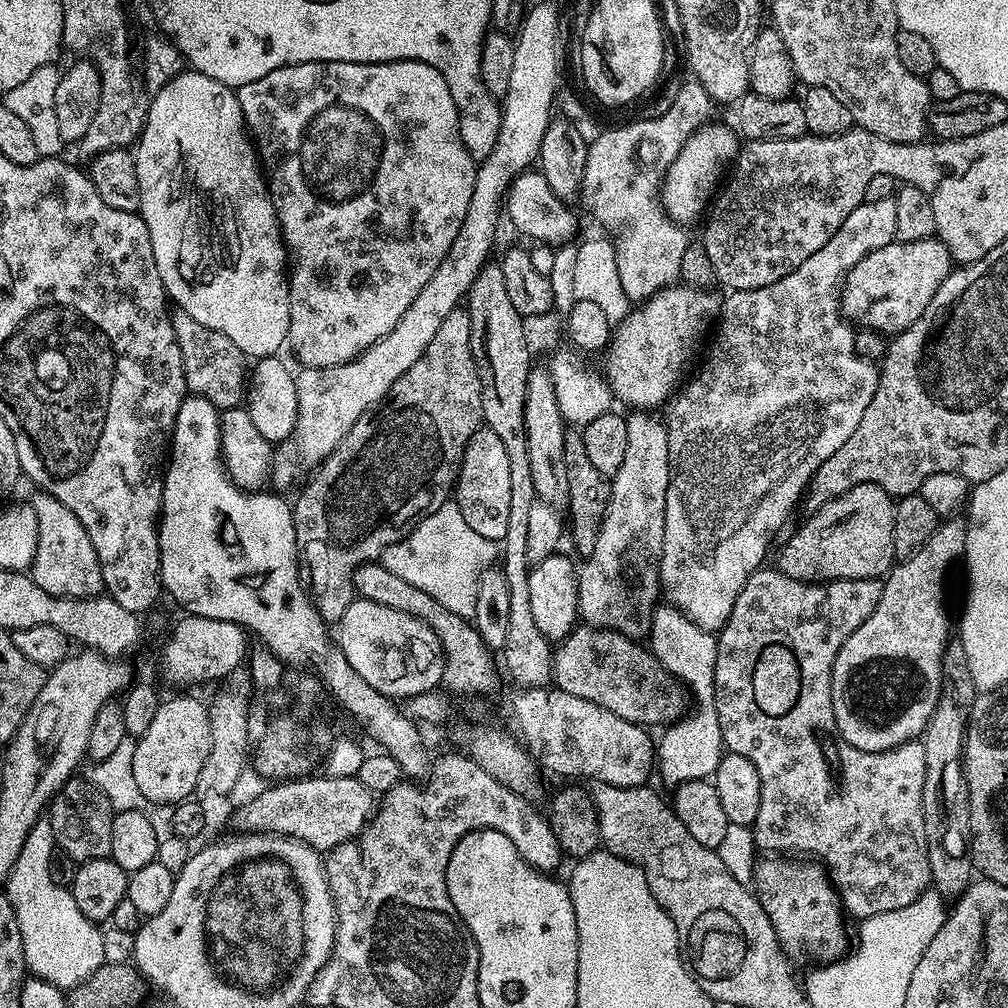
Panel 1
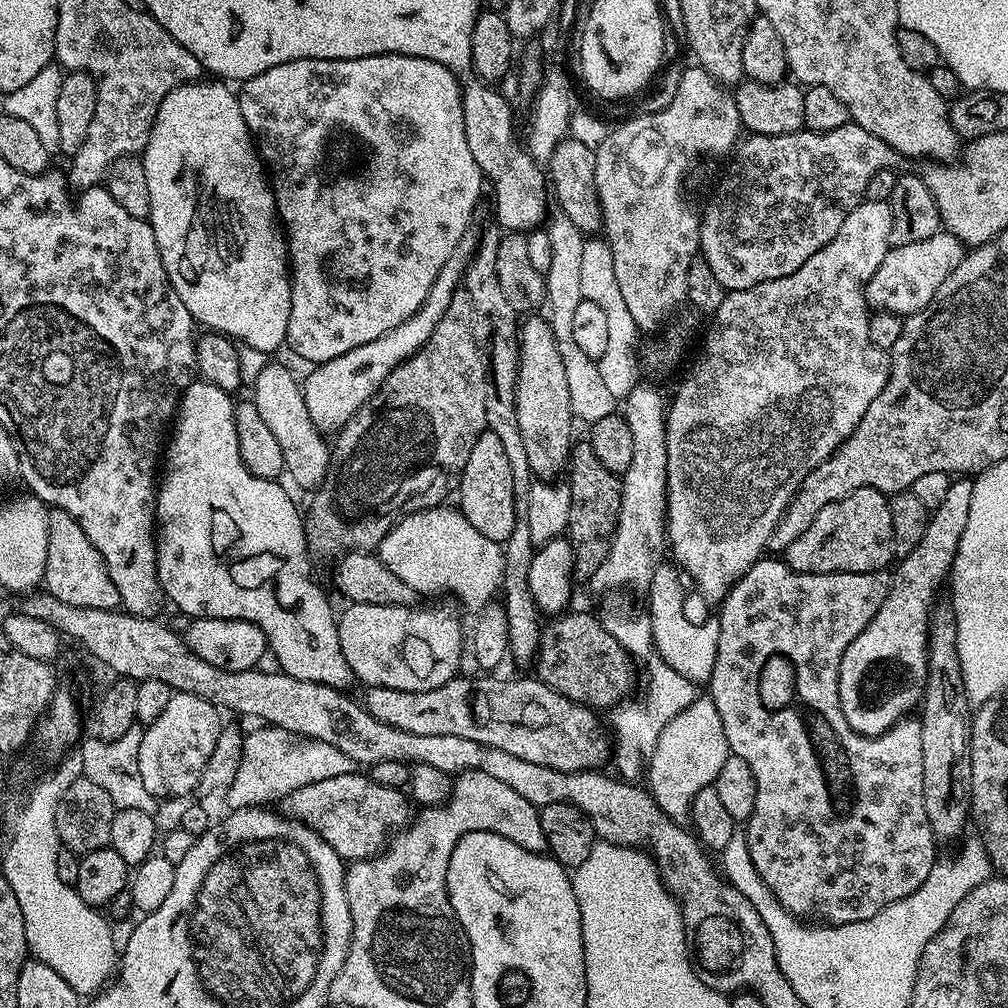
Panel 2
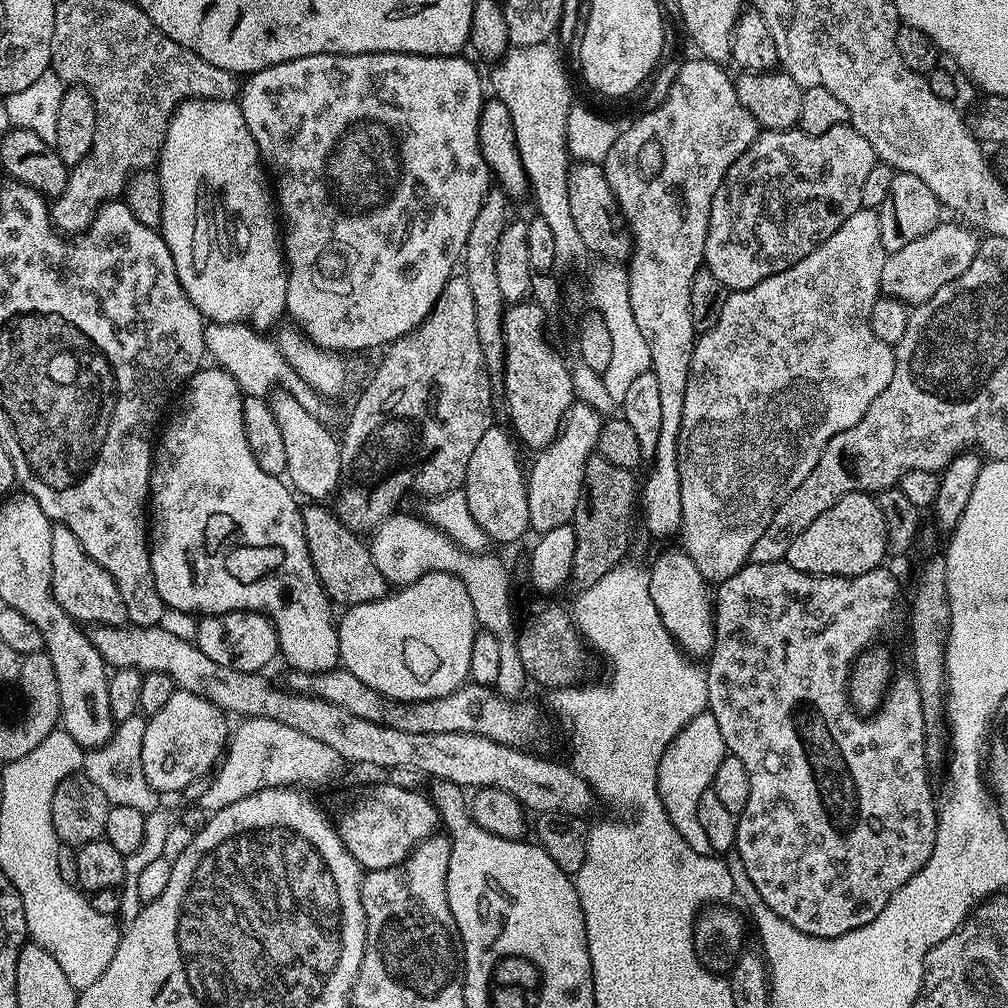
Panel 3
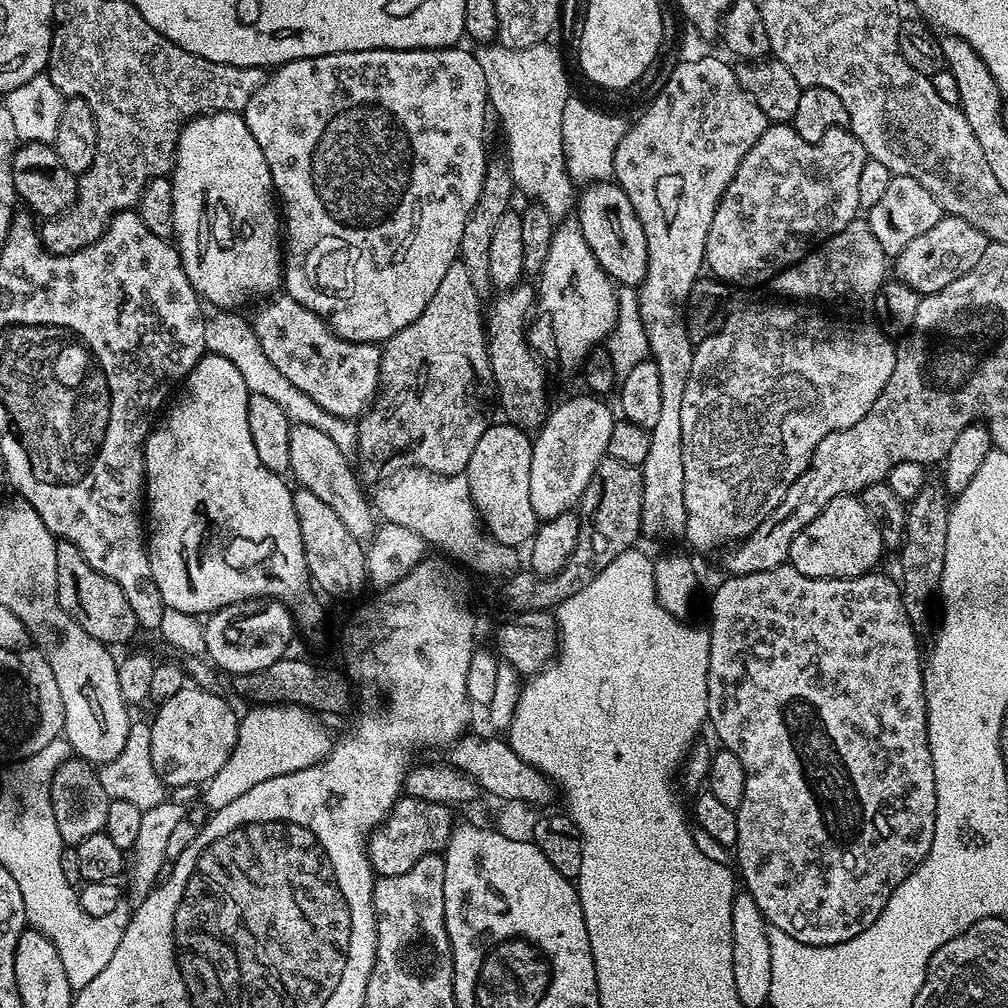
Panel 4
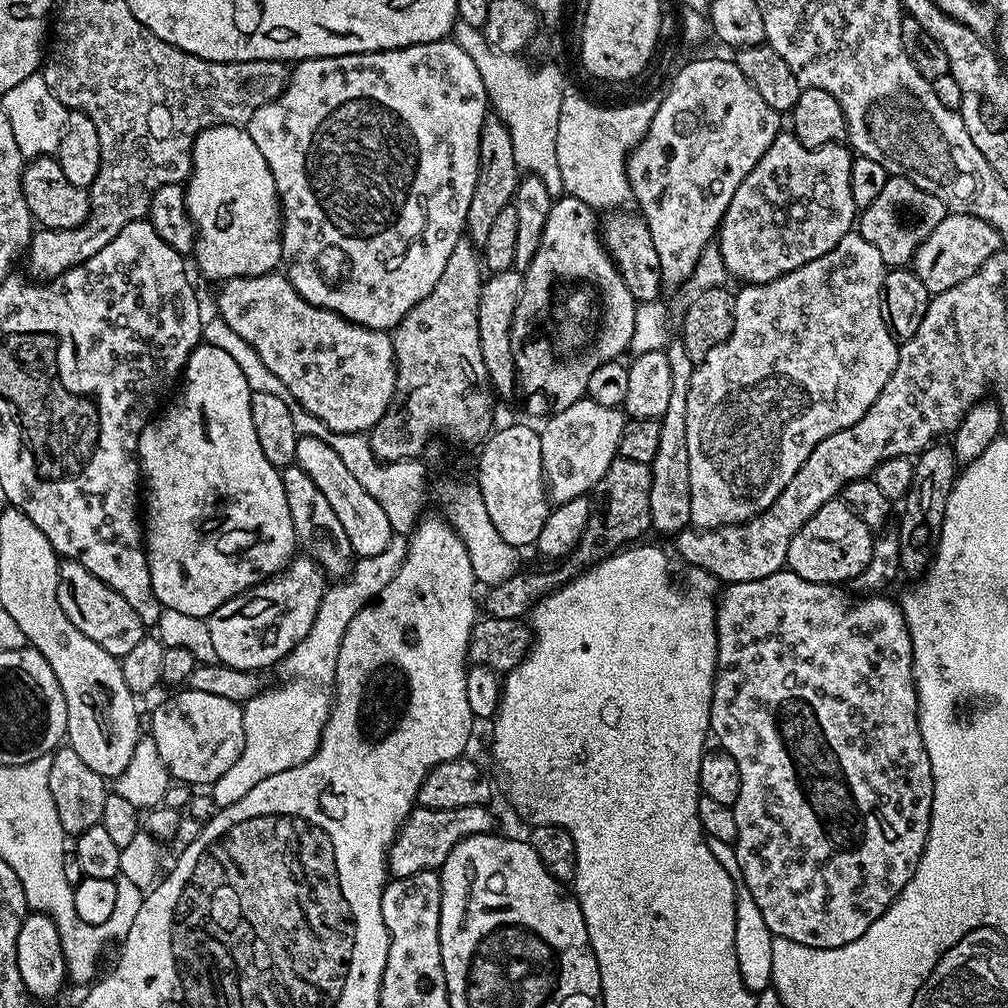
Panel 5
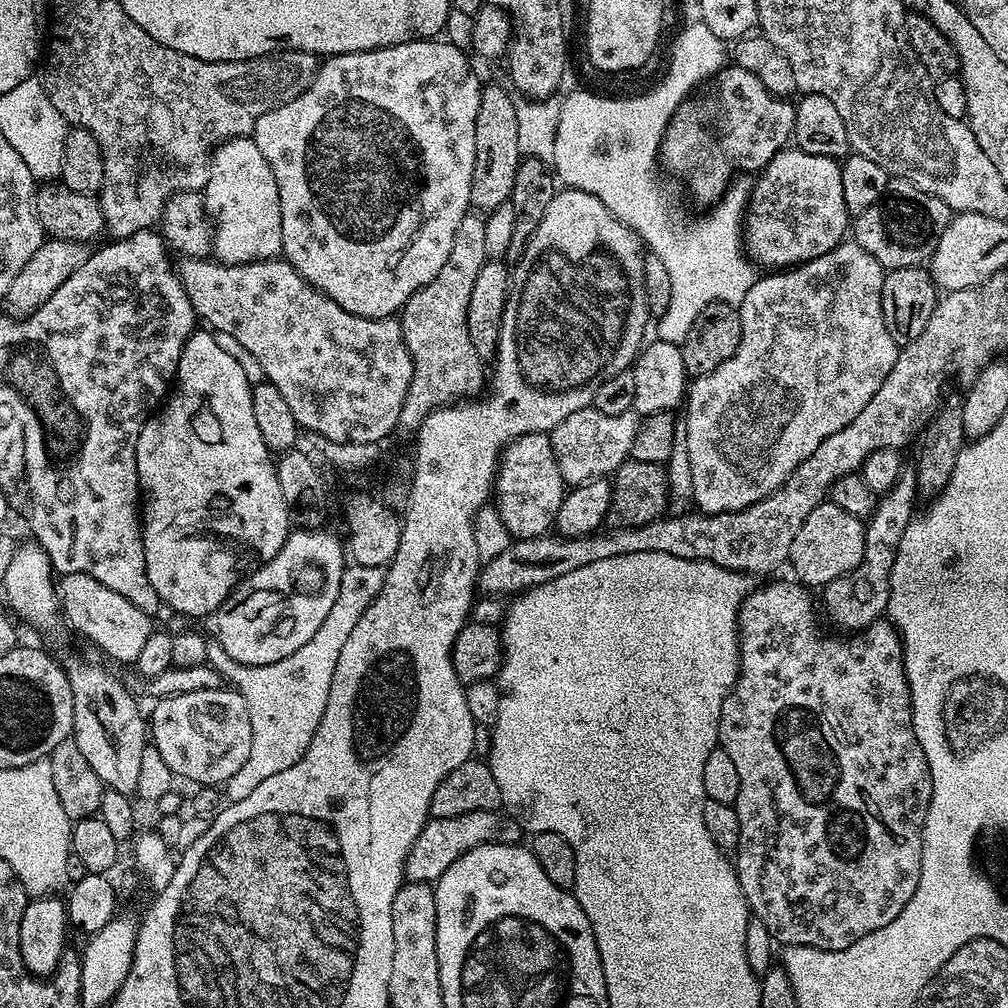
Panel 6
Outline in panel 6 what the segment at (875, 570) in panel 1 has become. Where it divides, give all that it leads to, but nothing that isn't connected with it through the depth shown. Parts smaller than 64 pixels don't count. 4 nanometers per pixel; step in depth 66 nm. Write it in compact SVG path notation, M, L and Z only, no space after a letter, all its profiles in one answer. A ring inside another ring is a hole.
M831 502L814 506L806 522L802 522L798 534L794 534L794 543L788 555L791 575L809 589L820 590L834 582L834 578L842 578L842 574L854 570L854 566L862 562L864 526L865 521L854 518L854 514L846 514L842 506Z

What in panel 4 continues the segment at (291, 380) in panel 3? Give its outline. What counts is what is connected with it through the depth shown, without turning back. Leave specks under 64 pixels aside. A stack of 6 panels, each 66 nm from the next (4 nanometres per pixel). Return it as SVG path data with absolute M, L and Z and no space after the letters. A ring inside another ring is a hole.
M220 310L213 313L214 316L209 315L203 326L205 349L211 355L227 358L234 366L237 366L250 394L261 394L266 398L273 399L286 411L292 423L313 426L321 430L338 445L338 449L344 456L353 457L357 448L357 423L353 420L338 418L337 415L331 415L322 409L322 406L318 406L313 399L303 394L302 390L295 387L288 378L283 377L270 362L270 358L267 358L263 353L262 344L254 334L249 319L242 318L240 314L234 310Z

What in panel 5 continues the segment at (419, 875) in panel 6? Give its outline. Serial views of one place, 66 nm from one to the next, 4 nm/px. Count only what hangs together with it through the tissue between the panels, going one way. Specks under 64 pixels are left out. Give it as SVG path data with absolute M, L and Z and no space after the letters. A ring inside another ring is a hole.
M482 804L458 806L454 810L430 810L419 806L413 808L388 851L389 873L395 878L406 878L410 874L439 870L446 858L450 858L450 850L454 850L458 842L495 829L496 820L490 809Z

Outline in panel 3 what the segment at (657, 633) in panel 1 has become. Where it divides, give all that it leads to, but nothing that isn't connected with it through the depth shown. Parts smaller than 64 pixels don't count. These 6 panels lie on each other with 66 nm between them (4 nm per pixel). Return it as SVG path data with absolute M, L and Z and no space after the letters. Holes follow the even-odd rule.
M683 549L666 550L649 566L648 581L650 600L658 610L667 632L687 655L693 658L707 657L715 636L715 611L710 592L706 590L707 581L694 565L693 559ZM700 712L687 723L677 736L672 739L670 746L663 752L659 765L656 767L659 798L677 836L685 839L696 854L710 856L714 854L710 838L703 829L698 817L698 799L712 785L713 778L722 764L722 758L728 755L725 739L711 712Z

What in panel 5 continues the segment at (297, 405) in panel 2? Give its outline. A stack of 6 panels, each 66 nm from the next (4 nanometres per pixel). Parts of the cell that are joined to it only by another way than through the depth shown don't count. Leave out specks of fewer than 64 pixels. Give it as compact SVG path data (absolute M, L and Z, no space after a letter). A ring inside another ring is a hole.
M312 436L300 437L296 464L310 475L318 490L326 496L326 502L334 507L338 522L342 523L346 530L352 551L357 557L373 557L389 545L394 533L384 509L364 490L357 478L348 472L338 453L332 450L326 441Z

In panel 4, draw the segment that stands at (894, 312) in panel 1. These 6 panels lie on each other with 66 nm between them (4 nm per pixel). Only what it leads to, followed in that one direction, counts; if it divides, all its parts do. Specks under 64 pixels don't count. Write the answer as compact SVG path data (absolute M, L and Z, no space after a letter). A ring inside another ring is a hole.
M941 215L937 224L926 230L926 234L914 238L914 242L906 246L906 250L895 256L895 279L910 286L921 296L932 296L938 290L950 286L950 282L962 278L962 274L974 270L974 265L977 264L978 258L982 258L982 253L989 243L988 237L982 234L982 230L970 226L970 222L957 216Z

